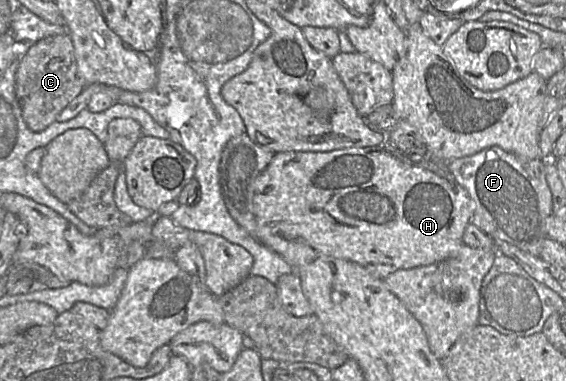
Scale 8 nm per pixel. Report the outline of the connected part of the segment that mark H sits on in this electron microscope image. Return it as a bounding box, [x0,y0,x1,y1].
[253,140,475,279]

